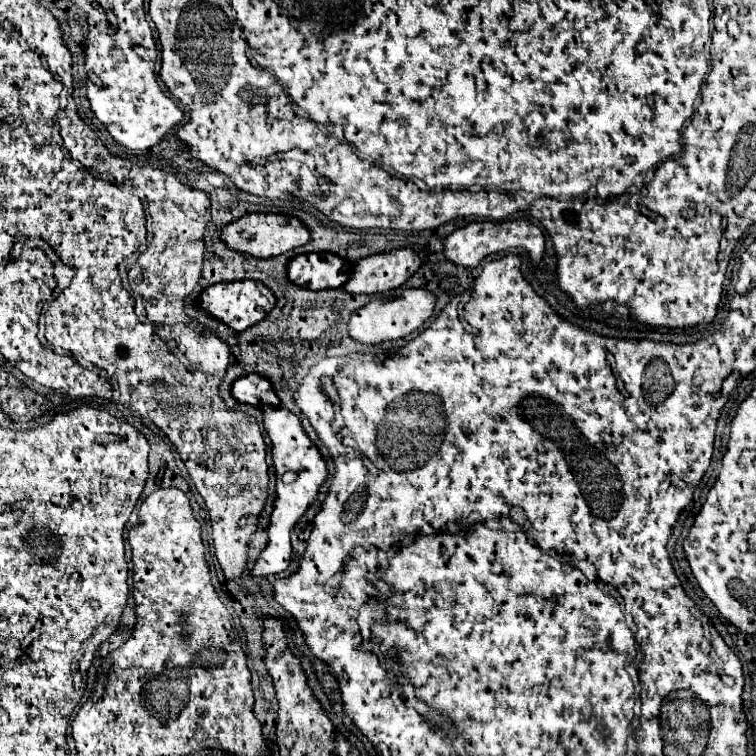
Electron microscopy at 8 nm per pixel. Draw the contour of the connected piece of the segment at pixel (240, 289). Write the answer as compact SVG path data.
M242 280L242 282L224 282L224 284L214 284L208 290L202 292L200 304L206 312L210 312L214 318L226 322L232 330L244 332L246 328L254 326L256 322L264 320L266 314L276 306L276 296L274 292L256 280Z

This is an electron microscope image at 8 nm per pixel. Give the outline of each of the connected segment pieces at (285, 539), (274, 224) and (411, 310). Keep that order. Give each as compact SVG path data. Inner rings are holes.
M264 406L264 428L268 430L268 436L272 440L272 458L274 458L274 468L276 468L276 502L274 502L274 512L270 518L270 528L268 528L268 546L260 554L252 574L254 576L268 576L268 574L278 574L284 572L290 564L290 530L292 526L304 516L304 512L310 508L310 504L316 500L320 486L328 478L328 468L326 460L316 448L316 444L308 438L308 434L302 428L302 422L296 414L292 414L286 408L276 408L276 406ZM286 472L296 472L296 480L286 484L282 478Z
M250 212L246 216L242 216L240 220L228 224L222 228L220 238L238 252L256 256L256 258L272 258L272 256L280 256L284 252L296 250L304 244L308 244L312 240L310 228L300 222L296 216L286 216L286 214L264 214L264 212Z
M406 288L404 296L392 300L372 300L368 306L356 310L350 318L350 336L362 344L380 344L398 340L420 328L434 312L436 294L426 288Z

